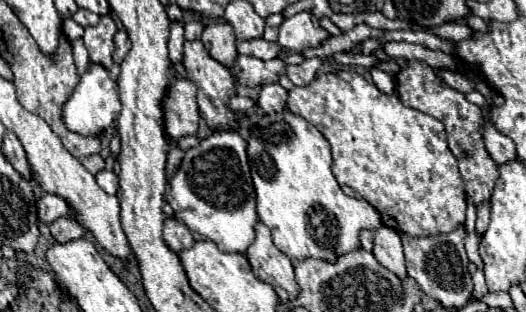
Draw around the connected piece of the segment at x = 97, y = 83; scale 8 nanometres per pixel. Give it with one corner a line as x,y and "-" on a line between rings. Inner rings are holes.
88,63
86,73
80,77
80,83
76,85
74,93
64,105
64,123
70,131
80,135
96,135
102,129
114,125
120,113
120,99
118,99
118,85
110,77
108,69
104,69
100,63

